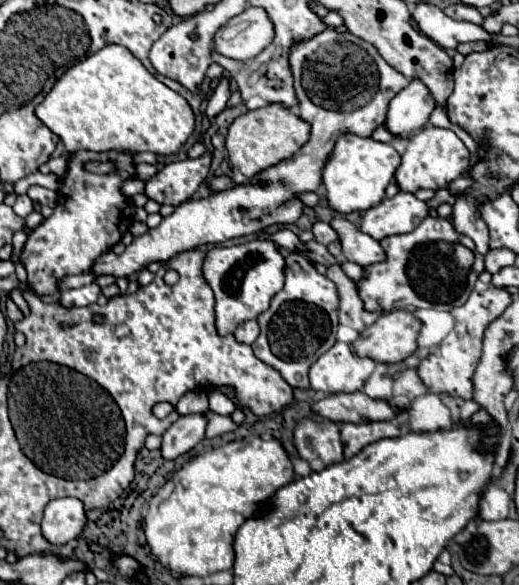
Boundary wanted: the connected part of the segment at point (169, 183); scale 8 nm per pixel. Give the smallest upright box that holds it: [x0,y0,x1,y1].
[144,150,212,206]

